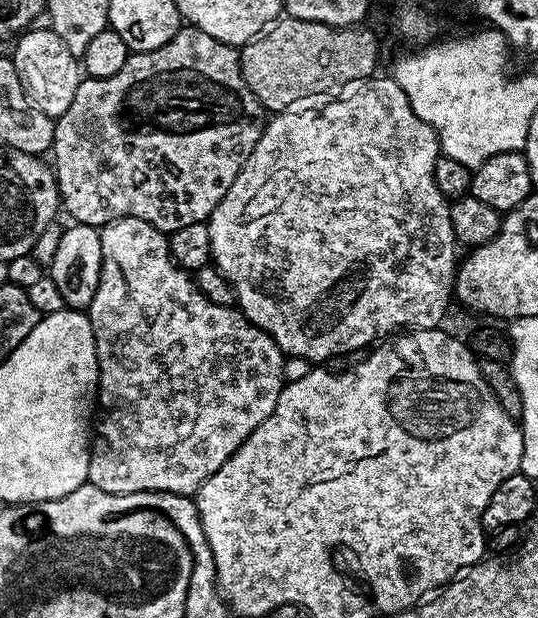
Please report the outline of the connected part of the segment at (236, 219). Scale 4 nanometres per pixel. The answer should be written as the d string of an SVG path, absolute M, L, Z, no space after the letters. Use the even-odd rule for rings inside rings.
M373 74L364 80L350 82L338 94L323 102L293 106L275 113L265 123L264 133L258 138L238 178L234 178L230 190L226 190L222 202L218 202L206 221L212 247L211 263L232 285L239 311L254 326L270 334L285 357L304 356L309 362L328 362L324 360L331 356L344 356L347 352L356 352L364 347L367 349L397 330L441 327L445 323L443 320L448 312L448 303L454 300L458 245L450 226L449 201L444 199L434 182L434 162L442 154L440 142L436 139L436 132L426 126L418 114L414 114L410 98L406 98L402 86L398 86L391 75L380 75Z

